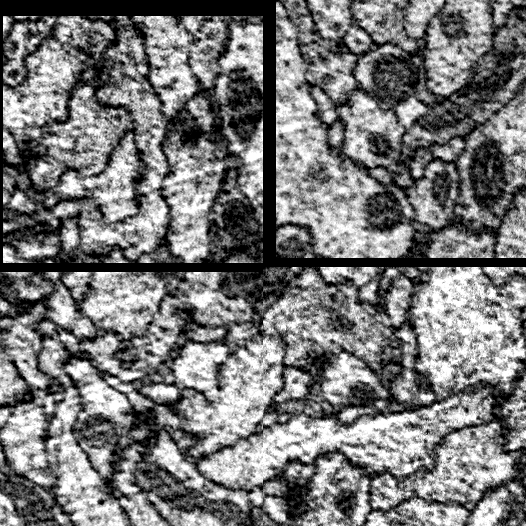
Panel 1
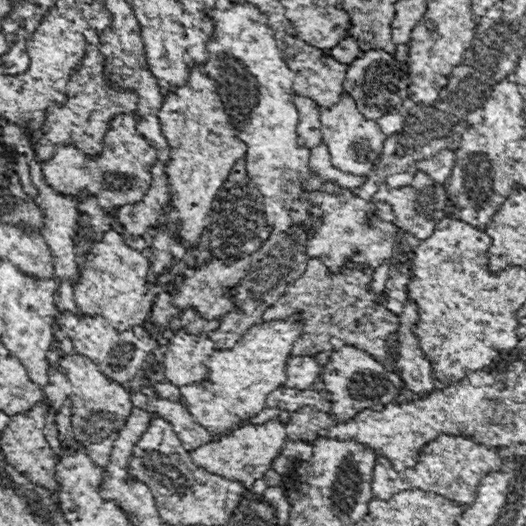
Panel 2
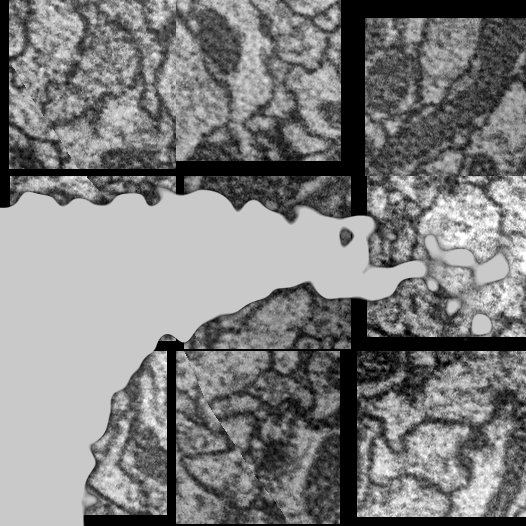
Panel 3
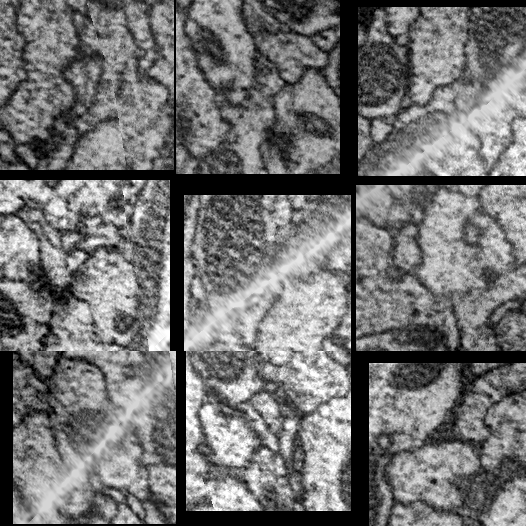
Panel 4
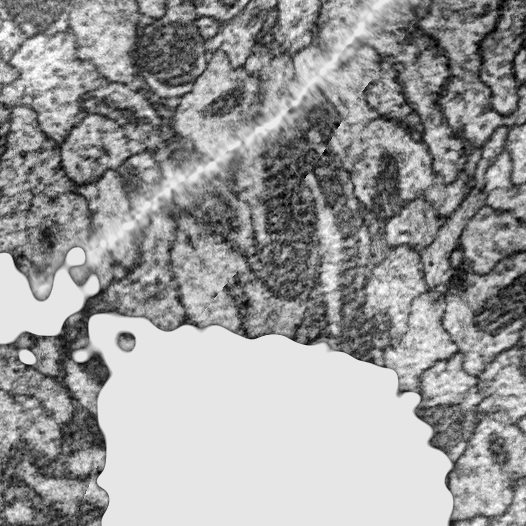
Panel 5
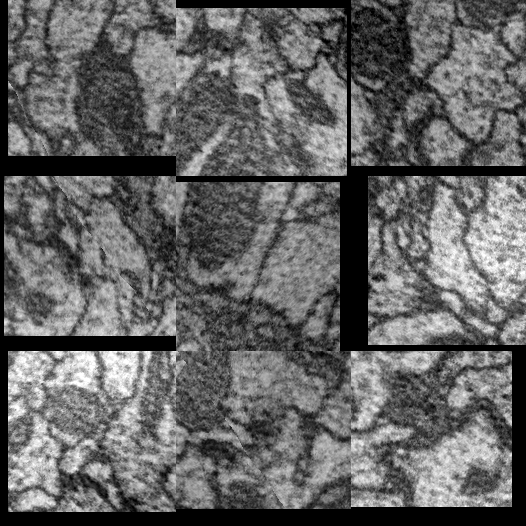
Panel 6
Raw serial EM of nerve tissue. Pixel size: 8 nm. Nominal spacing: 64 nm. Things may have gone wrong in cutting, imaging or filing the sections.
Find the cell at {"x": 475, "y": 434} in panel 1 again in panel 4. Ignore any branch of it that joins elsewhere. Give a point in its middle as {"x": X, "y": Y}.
{"x": 435, "y": 474}

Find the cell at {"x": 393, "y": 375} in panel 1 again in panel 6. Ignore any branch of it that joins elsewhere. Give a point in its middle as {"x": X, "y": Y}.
{"x": 396, "y": 289}

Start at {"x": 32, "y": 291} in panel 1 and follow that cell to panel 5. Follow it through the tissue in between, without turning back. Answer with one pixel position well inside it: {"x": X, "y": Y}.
{"x": 488, "y": 237}

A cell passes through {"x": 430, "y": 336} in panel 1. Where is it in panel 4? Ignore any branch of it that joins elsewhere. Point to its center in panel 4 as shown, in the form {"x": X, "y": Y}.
{"x": 451, "y": 269}

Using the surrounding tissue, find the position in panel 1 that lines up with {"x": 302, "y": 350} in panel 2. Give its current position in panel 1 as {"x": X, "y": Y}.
{"x": 303, "y": 356}

